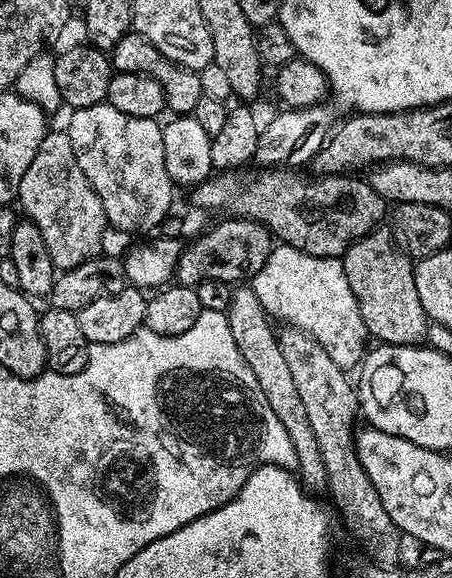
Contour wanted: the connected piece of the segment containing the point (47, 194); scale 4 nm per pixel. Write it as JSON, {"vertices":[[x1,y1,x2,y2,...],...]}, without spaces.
{"vertices":[[49,132,44,135,34,160,30,160,30,168,26,168,26,176,22,176,18,206,21,211,24,209,28,213,25,215,38,228,38,232,42,232,42,240,46,240,46,248,50,248,50,260,55,264,57,271,74,268,87,258,95,258,101,253,100,241,104,238,104,230,106,231,102,200,98,200,90,180,86,180,82,168,78,168,78,160,74,160,74,148,70,144,68,133]]}

